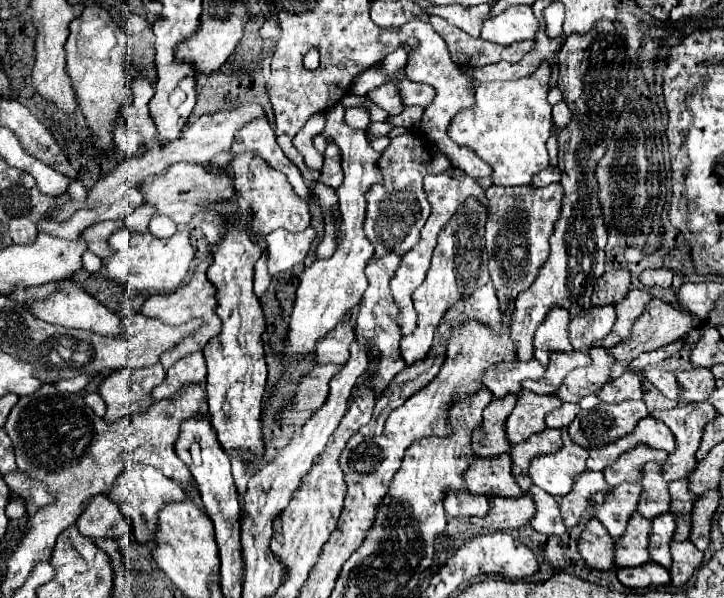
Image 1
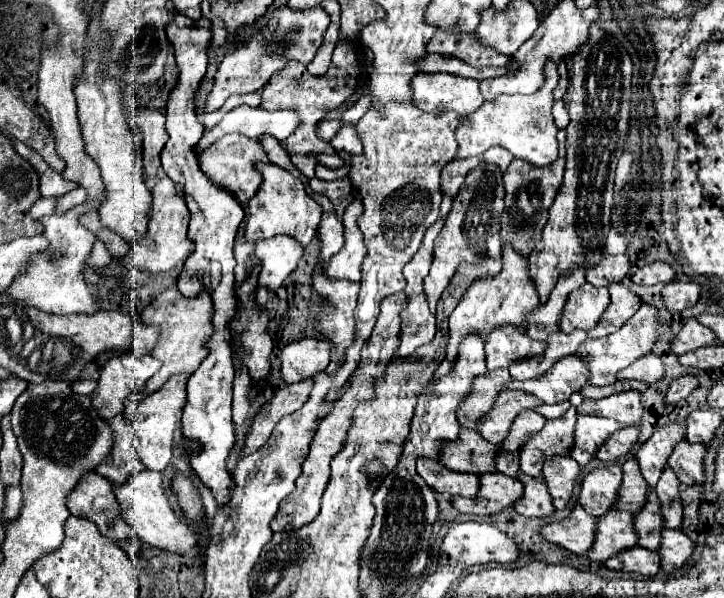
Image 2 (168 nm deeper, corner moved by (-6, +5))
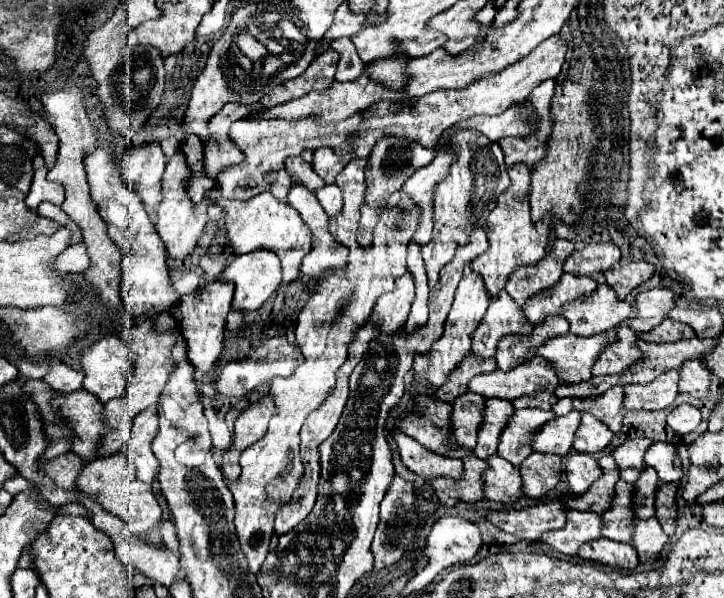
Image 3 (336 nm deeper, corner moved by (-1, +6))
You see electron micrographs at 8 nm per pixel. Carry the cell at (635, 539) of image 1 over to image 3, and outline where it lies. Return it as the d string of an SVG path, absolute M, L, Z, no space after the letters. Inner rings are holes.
M570 510L566 516L566 526L556 532L548 532L542 536L542 542L548 546L556 548L558 552L566 556L576 556L578 548L584 542L598 540L602 538L602 518L594 516L594 512L580 512L580 510Z

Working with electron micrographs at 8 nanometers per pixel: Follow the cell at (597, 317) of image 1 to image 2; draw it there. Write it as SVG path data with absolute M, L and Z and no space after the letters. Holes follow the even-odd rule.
M583 283L567 297L567 303L561 313L559 329L561 331L591 329L591 325L599 321L607 305L609 305L607 287L591 287L589 283Z

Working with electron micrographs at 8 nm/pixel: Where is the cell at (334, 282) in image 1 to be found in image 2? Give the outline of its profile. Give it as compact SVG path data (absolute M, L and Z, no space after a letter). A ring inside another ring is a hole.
M353 191L355 201L347 207L343 215L343 225L345 225L345 245L343 249L331 257L331 261L325 265L325 271L329 277L347 277L351 281L361 279L361 263L363 257L367 255L367 249L363 245L363 235L359 233L359 227L355 225L363 205L359 205L359 195Z

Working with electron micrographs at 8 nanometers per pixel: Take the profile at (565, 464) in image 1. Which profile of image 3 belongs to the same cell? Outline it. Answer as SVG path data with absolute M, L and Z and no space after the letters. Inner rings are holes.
M528 408L528 410L516 410L498 444L498 456L508 460L514 466L520 466L522 460L533 452L532 439L534 432L546 424L546 420L552 420L556 414L552 410L540 410L540 408Z

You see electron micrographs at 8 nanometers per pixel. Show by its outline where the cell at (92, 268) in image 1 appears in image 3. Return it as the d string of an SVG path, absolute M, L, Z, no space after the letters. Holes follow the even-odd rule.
M84 242L68 246L54 262L54 268L60 272L84 272L90 266L90 258L86 254Z

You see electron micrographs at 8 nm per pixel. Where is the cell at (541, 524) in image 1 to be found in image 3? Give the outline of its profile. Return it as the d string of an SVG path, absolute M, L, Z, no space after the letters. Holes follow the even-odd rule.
M500 456L488 458L488 470L484 474L484 492L490 502L498 502L502 506L516 504L522 492L522 476L516 466L508 464Z

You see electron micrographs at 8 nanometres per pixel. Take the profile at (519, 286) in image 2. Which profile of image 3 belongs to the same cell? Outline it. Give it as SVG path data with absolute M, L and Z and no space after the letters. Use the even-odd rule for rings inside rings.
M514 164L510 170L510 188L498 198L496 208L488 216L488 242L490 248L478 256L470 266L472 270L482 278L484 288L488 296L494 300L498 292L504 290L506 280L510 278L510 272L514 268L520 268L524 264L538 264L546 256L544 246L548 240L548 220L540 220L538 224L532 224L530 208L528 208L528 192L530 192L530 170L526 164Z

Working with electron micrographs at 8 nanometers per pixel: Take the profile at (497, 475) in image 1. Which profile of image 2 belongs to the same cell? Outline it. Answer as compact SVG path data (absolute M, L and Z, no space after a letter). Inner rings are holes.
M461 425L459 437L455 441L443 441L439 451L439 461L461 473L487 473L495 469L493 457L499 445L491 445L479 437L475 429L467 429Z

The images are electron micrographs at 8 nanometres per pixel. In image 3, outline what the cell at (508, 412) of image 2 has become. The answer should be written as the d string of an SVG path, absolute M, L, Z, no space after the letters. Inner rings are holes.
M468 392L458 396L452 406L452 434L454 442L460 446L474 448L478 442L478 428L482 426L482 416L486 408L486 396Z

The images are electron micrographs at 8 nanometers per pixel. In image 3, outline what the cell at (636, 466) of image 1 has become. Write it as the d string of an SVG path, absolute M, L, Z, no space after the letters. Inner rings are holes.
M582 412L580 428L574 438L574 450L584 452L584 454L596 454L602 452L614 438L614 432L606 428L598 418L590 416L588 412Z

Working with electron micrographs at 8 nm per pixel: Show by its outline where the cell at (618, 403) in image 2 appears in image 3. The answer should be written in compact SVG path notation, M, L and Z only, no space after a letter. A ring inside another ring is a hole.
M614 386L614 388L606 390L600 396L594 396L594 398L576 398L574 408L590 412L598 420L602 420L612 432L618 434L622 428L622 418L624 418L622 396L624 396L624 388Z

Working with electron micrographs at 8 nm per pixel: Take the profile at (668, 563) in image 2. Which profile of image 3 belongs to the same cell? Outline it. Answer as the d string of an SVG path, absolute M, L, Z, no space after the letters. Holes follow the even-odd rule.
M656 518L640 520L632 536L632 546L638 552L640 564L646 564L646 566L656 566L656 562L660 562L660 554L666 542L668 542L668 536L664 534Z

